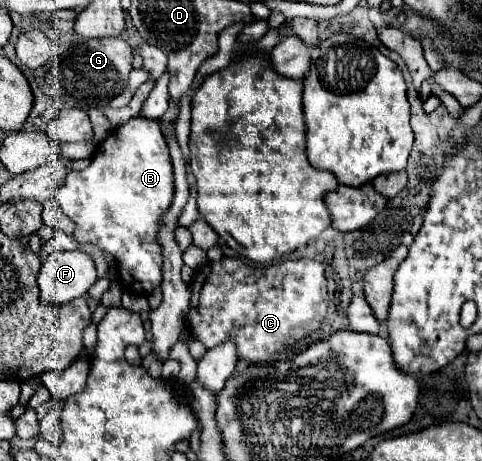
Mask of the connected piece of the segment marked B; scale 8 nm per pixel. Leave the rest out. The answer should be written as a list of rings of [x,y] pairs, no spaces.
[[[135,116],[107,136],[85,170],[67,174],[55,198],[77,224],[73,238],[109,250],[117,260],[123,288],[143,292],[161,284],[163,258],[155,242],[155,230],[159,230],[159,214],[171,204],[171,194],[171,158],[159,122]]]

